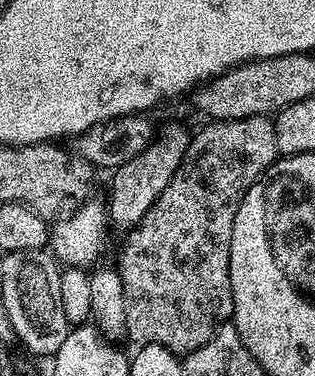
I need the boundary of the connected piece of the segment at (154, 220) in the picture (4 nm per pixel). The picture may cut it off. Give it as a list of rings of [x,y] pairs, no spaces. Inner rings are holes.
[[[253,116],[252,118],[240,118],[239,120],[215,120],[213,122],[207,123],[207,128],[202,128],[197,133],[196,131],[190,137],[190,144],[187,146],[187,152],[184,154],[183,161],[180,162],[179,169],[176,170],[172,176],[172,180],[168,182],[168,186],[165,187],[164,192],[156,198],[156,202],[152,205],[151,209],[148,210],[143,216],[143,220],[139,224],[135,225],[134,228],[131,228],[125,233],[124,238],[126,241],[122,244],[122,253],[118,256],[118,261],[116,261],[116,267],[120,278],[123,280],[124,288],[124,301],[125,301],[125,313],[127,315],[127,330],[126,335],[130,340],[135,340],[135,345],[141,346],[144,344],[162,344],[166,349],[169,350],[171,354],[185,354],[196,350],[200,346],[204,346],[204,342],[208,342],[214,333],[217,332],[218,327],[221,324],[227,323],[234,315],[234,299],[232,298],[232,282],[230,281],[230,247],[232,246],[232,226],[236,222],[236,210],[240,210],[240,202],[244,198],[244,194],[248,194],[248,190],[252,187],[261,176],[263,176],[266,171],[273,166],[275,160],[279,159],[280,153],[278,147],[276,146],[276,130],[274,129],[274,122],[270,116]]]

